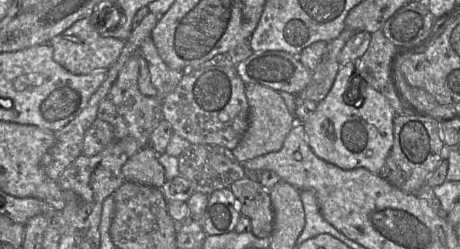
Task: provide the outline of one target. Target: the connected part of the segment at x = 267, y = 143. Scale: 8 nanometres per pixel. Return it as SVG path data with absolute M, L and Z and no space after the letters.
M246 84L245 93L249 104L249 125L242 139L232 150L234 156L244 162L281 149L284 140L296 123L280 92L261 84Z

